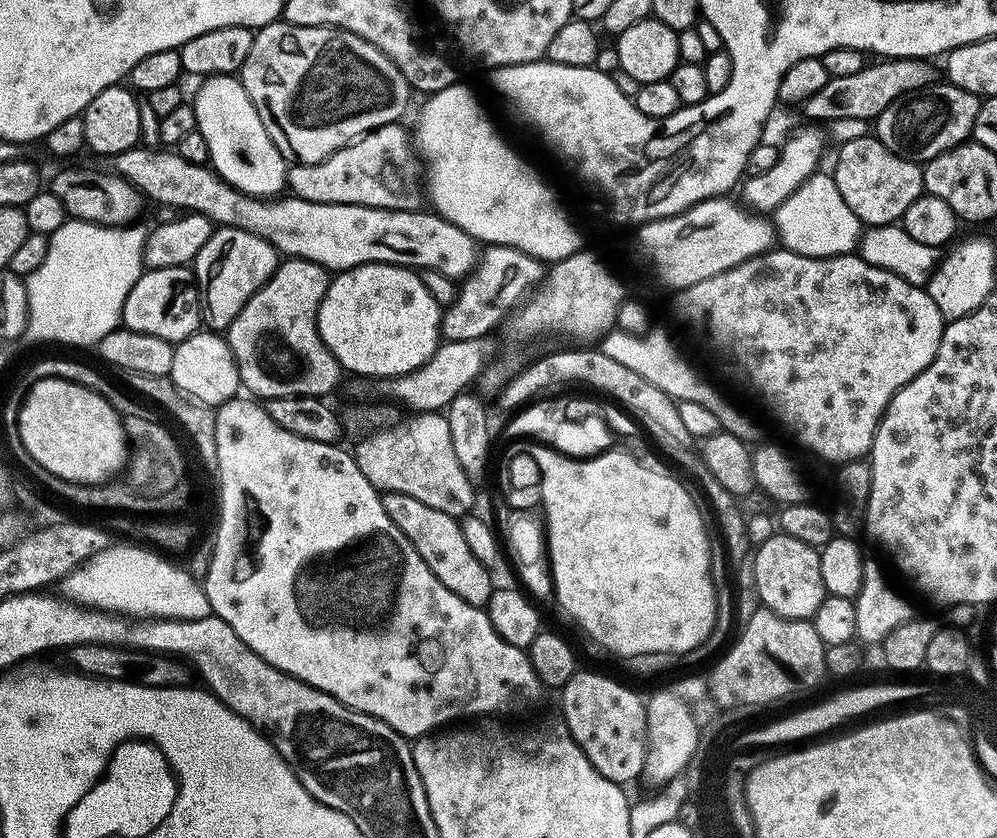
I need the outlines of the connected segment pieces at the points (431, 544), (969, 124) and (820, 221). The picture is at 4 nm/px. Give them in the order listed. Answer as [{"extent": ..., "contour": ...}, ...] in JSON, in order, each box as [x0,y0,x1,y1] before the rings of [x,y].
[{"extent":[382,492,493,605],"contour":[[[397,492],[383,493],[382,501],[386,514],[390,514],[390,518],[400,528],[403,539],[409,544],[422,546],[425,562],[435,576],[444,583],[446,590],[450,590],[467,604],[487,605],[493,593],[490,575],[467,545],[461,521],[457,517],[442,510],[428,508],[422,502]]]},{"extent":[874,83,981,162],"contour":[[[931,83],[921,92],[908,92],[890,102],[874,120],[874,135],[899,156],[927,162],[956,144],[965,143],[971,137],[981,103],[977,93],[962,90],[957,84]]]},{"extent":[774,170,862,256],"contour":[[[823,170],[817,171],[815,174],[803,180],[798,187],[795,188],[784,199],[781,204],[776,207],[774,213],[774,232],[785,249],[789,252],[797,252],[803,256],[842,256],[853,251],[852,246],[857,245],[862,225],[859,218],[850,210],[850,206],[846,206],[846,202],[842,198],[842,194],[838,194],[838,186],[835,179],[831,175],[828,176]]]}]

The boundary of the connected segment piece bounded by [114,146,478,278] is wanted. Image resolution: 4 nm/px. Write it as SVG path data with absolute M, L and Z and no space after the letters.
M152 146L126 150L115 156L115 171L135 184L149 201L173 204L176 208L184 208L180 210L185 213L206 216L216 226L252 232L269 240L277 253L321 264L325 270L356 268L359 264L399 264L413 270L432 269L446 277L460 278L471 269L478 254L477 241L431 211L412 212L353 204L319 204L299 198L280 200L248 196L220 179L211 167L186 162L172 150L160 151L164 152L155 152Z

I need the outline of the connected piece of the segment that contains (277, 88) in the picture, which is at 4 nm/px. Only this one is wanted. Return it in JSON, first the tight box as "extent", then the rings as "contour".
{"extent":[238,22,397,164],"contour":[[[268,22],[264,27],[259,29],[253,35],[252,45],[250,46],[250,54],[246,54],[246,62],[240,68],[238,79],[240,85],[246,90],[246,94],[250,98],[250,102],[254,102],[254,110],[258,110],[258,118],[262,118],[262,126],[266,126],[266,134],[274,142],[274,146],[289,161],[299,162],[302,164],[313,164],[319,160],[326,160],[330,153],[337,152],[342,146],[359,140],[365,132],[375,132],[384,124],[391,124],[397,119],[396,108],[392,104],[388,104],[388,84],[384,81],[384,76],[378,69],[372,68],[368,72],[368,76],[360,76],[356,80],[356,84],[347,84],[340,77],[340,71],[344,72],[364,72],[368,68],[367,60],[376,68],[389,67],[387,58],[378,51],[373,44],[368,44],[362,38],[358,38],[352,32],[344,32],[340,28],[330,28],[318,26],[298,26],[297,24],[289,24],[287,22]]]}

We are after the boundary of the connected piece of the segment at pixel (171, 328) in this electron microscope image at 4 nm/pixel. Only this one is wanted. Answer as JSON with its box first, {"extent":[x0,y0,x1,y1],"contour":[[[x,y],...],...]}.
{"extent":[123,266,202,342],"contour":[[[188,266],[153,268],[141,274],[124,303],[123,327],[169,342],[185,340],[197,331],[202,324],[202,300],[198,292],[196,296],[196,280],[192,277],[192,270]]]}

